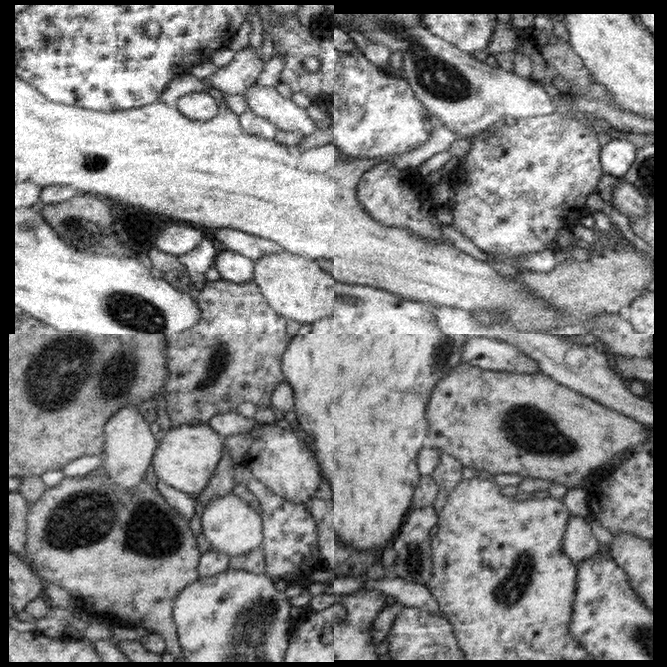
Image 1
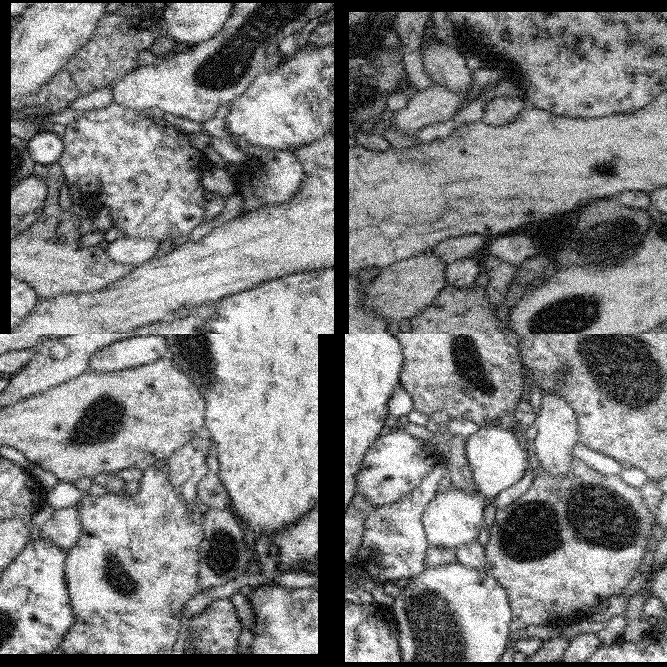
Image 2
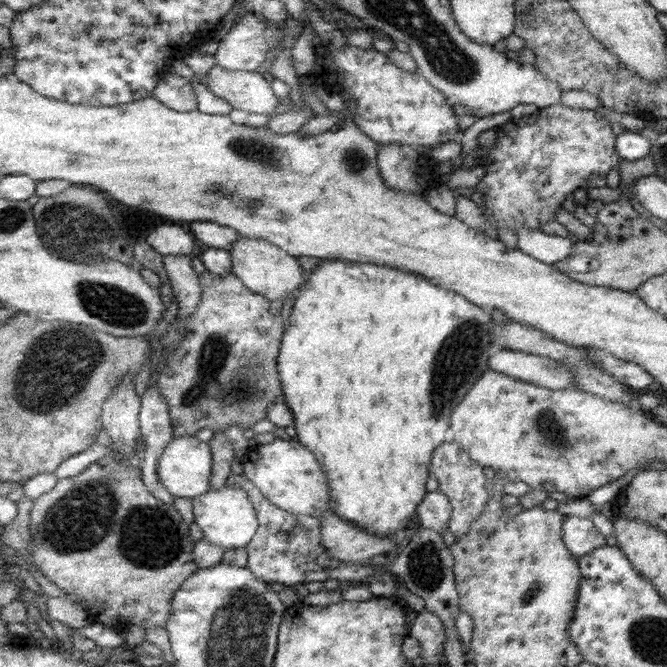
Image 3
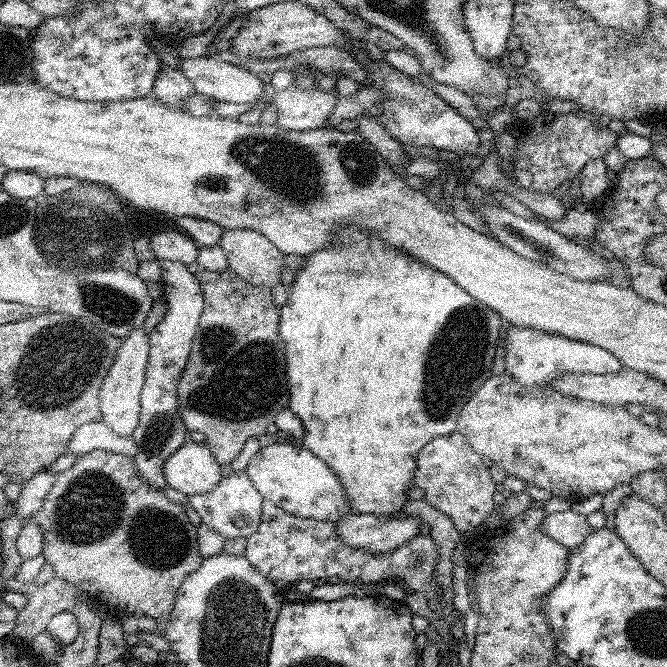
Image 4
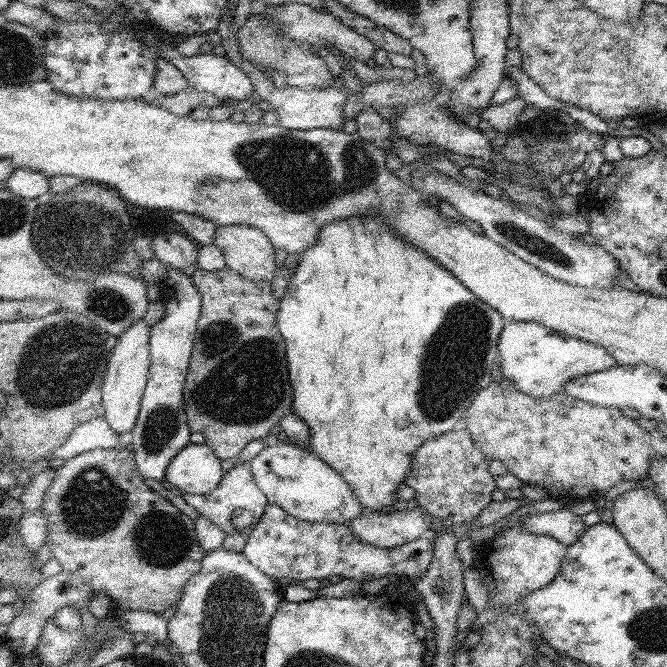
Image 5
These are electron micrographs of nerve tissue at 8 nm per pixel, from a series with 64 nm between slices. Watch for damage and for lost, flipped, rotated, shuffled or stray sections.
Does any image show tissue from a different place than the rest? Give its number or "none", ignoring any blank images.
none

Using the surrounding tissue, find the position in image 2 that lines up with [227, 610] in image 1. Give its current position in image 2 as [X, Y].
[459, 610]

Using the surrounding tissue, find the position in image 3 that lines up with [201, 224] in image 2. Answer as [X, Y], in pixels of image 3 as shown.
[476, 221]

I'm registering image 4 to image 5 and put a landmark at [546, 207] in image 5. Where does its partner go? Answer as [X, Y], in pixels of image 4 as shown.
[546, 207]

